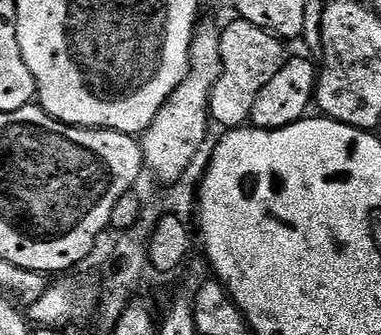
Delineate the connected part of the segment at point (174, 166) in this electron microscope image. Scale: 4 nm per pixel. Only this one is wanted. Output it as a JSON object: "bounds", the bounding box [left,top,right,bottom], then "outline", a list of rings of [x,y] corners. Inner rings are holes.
{"bounds":[141,20,222,183],"outline":[[[203,20],[194,30],[190,44],[190,69],[186,78],[172,91],[170,98],[160,107],[156,119],[141,134],[142,160],[145,168],[159,182],[173,183],[185,178],[190,172],[190,164],[198,157],[202,144],[206,141],[206,128],[211,128],[210,96],[222,74],[222,34],[220,25]]]}

